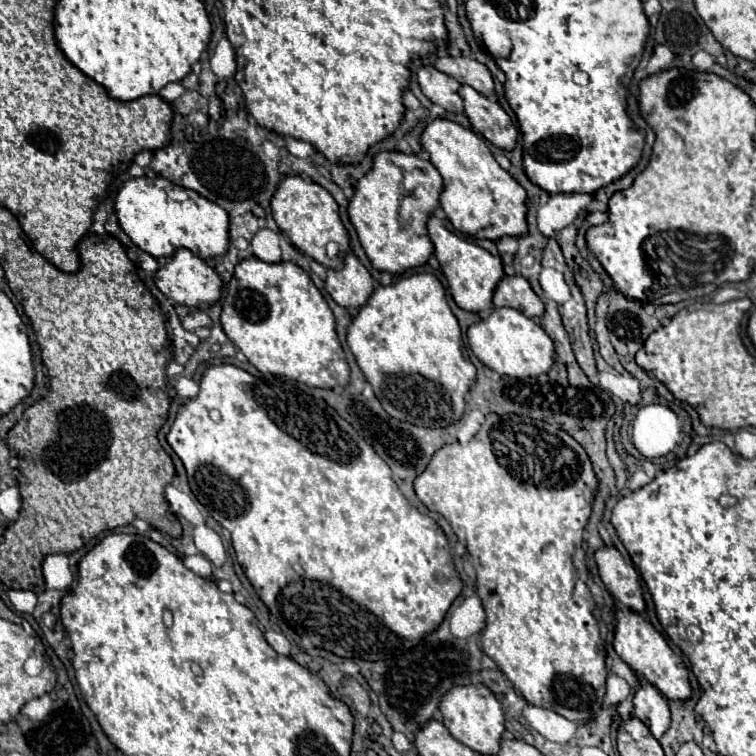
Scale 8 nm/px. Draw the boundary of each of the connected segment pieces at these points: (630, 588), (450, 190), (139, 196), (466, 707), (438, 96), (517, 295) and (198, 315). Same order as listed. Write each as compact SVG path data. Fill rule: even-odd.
M604 547L596 551L596 563L600 577L606 589L630 611L642 613L646 611L646 603L642 597L642 587L638 581L638 573L632 565L624 563L622 555L616 547Z
M436 119L422 133L422 147L444 179L440 205L450 223L468 237L498 241L502 237L524 237L528 233L528 205L524 187L504 171L486 141L458 123Z
M150 177L126 181L116 195L116 215L120 227L134 241L134 245L138 245L142 251L150 253L156 259L170 257L176 249L182 247L190 249L202 259L216 259L222 257L230 247L228 213L220 205L198 195L196 191L187 193L182 187L174 189L172 183L164 177L160 177L160 185L156 179Z
M468 685L454 687L440 701L440 713L444 717L444 725L452 733L454 739L470 747L480 755L496 755L500 751L502 735L504 735L504 711L494 693L484 685Z
M428 65L428 67L422 67L418 71L418 83L420 83L424 95L432 103L442 105L450 113L462 113L464 111L462 99L458 95L460 83L456 79L452 79L450 75L444 75L436 67Z
M522 275L504 277L494 293L494 307L512 307L526 317L540 317L544 313L542 299L532 291L528 279Z
M192 311L192 313L188 313L182 319L182 323L184 323L184 329L188 329L188 331L196 331L200 327L208 327L208 329L212 327L212 321L210 321L210 317L204 311Z

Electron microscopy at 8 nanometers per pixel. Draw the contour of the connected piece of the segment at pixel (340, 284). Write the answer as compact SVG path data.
M348 253L344 257L342 269L328 269L326 291L338 305L348 309L360 309L366 305L368 297L374 291L374 279L360 263L360 259L354 253Z

